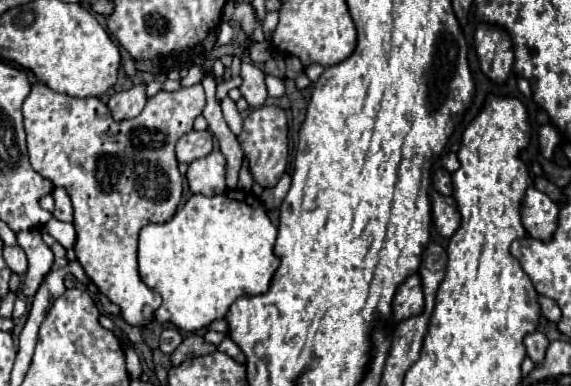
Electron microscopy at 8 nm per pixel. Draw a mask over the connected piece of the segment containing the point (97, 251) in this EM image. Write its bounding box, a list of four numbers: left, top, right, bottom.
[22,84,206,326]

